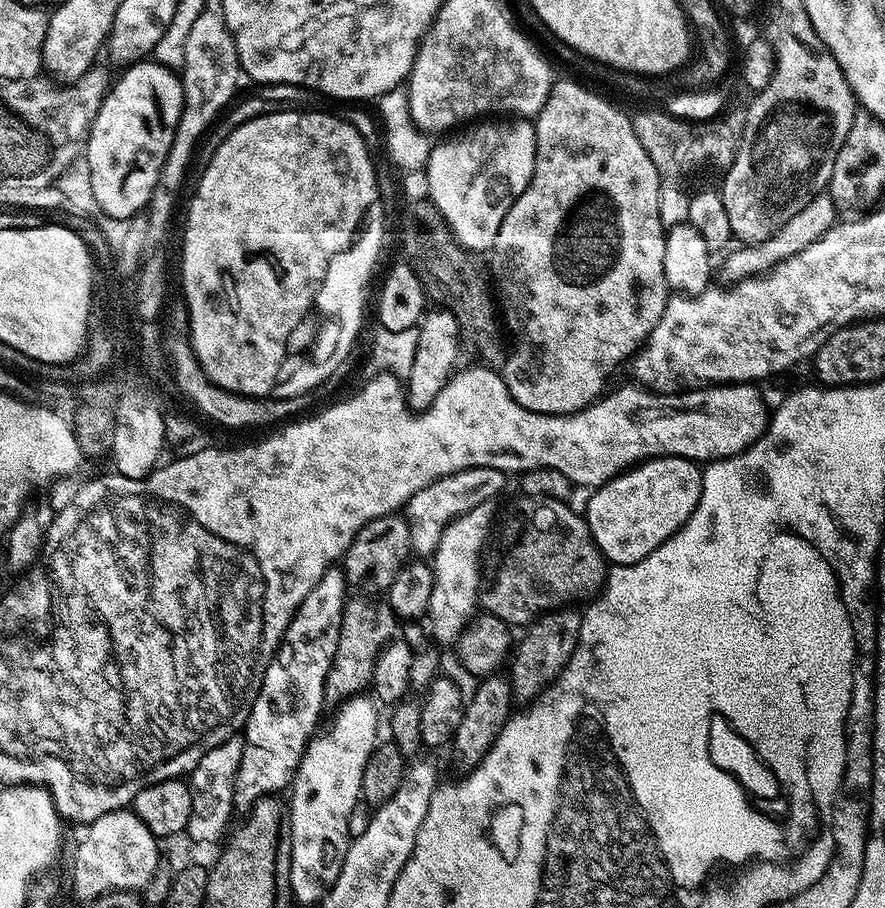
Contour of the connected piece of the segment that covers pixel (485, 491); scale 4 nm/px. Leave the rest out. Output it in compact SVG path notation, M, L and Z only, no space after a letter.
M482 466L458 470L449 476L430 482L430 486L422 486L409 499L402 509L402 515L410 526L410 546L417 557L428 558L436 551L438 542L446 530L446 526L454 518L466 514L466 510L474 510L474 506L482 506L495 501L496 495L504 488L506 473L497 468Z

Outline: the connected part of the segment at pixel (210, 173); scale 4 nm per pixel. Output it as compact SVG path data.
M281 110L278 112L266 113L264 116L254 117L242 126L238 126L238 130L234 130L226 139L217 143L216 152L210 158L210 166L203 168L202 182L198 186L196 193L191 197L192 205L188 208L188 225L184 228L184 253L180 256L180 280L184 283L184 299L182 300L188 309L187 331L190 333L194 354L198 358L202 370L218 385L218 387L226 389L227 392L236 392L240 396L249 396L252 392L264 392L264 388L268 388L268 384L272 384L271 381L276 373L277 361L280 360L281 352L283 352L285 336L288 336L289 329L292 329L297 317L300 316L300 313L307 307L309 296L312 296L312 292L315 292L316 284L320 283L320 278L325 277L330 258L341 253L342 250L346 250L346 248L352 244L352 241L356 239L357 231L361 227L362 221L365 219L368 207L373 203L372 196L378 192L378 185L376 185L376 164L372 161L372 156L368 152L371 152L370 146L362 138L362 134L358 134L358 130L355 126L349 124L347 119L340 117L339 120L338 117L331 116L328 112L287 112L287 110Z

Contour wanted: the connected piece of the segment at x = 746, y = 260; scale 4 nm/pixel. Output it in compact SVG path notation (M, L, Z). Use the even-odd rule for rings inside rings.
M820 193L812 199L810 203L807 203L794 218L784 223L779 231L771 236L770 239L767 239L766 242L756 245L743 245L737 247L738 250L731 249L723 257L725 260L721 268L719 265L719 281L727 286L729 284L736 284L740 280L768 272L774 265L777 265L778 262L782 262L786 258L798 254L799 251L806 249L811 243L816 242L822 234L828 232L832 227L835 227L838 220L836 215L838 215L838 209L832 197L827 193Z

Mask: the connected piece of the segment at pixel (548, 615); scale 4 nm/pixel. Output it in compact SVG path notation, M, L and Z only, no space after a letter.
M572 606L557 608L555 612L546 612L532 621L523 629L524 637L514 648L514 655L510 660L510 679L512 682L512 695L517 701L531 702L540 693L545 692L562 674L564 667L570 662L574 650L578 646L580 633L579 611Z

